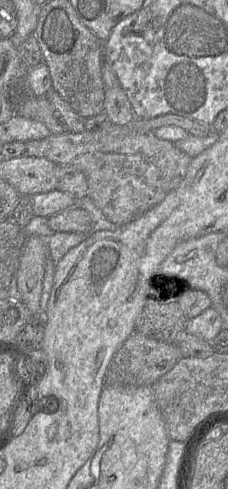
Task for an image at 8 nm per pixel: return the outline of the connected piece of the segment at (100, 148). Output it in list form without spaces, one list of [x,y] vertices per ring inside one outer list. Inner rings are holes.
[[[108,121],[94,130],[50,134],[41,140],[27,141],[25,145],[27,156],[47,158],[56,165],[72,165],[80,170],[87,180],[87,195],[104,216],[117,226],[132,222],[162,202],[182,182],[192,160],[174,143],[156,138],[153,132],[139,132],[137,128]]]

